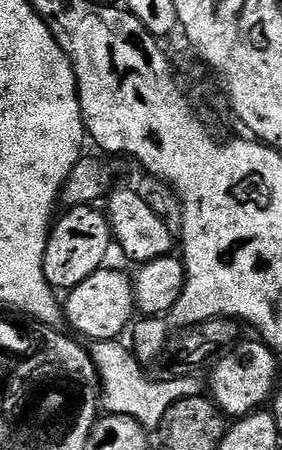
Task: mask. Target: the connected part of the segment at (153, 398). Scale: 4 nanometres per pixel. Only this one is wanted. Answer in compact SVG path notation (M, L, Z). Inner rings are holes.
M99 340L89 342L89 355L95 360L97 377L99 379L100 401L105 401L104 409L110 414L119 416L131 416L140 426L153 432L158 429L167 416L171 404L179 404L179 400L188 398L200 398L206 393L207 386L204 381L197 378L165 378L162 382L156 382L145 375L146 367L138 362L137 355L128 345L124 346L121 340Z

